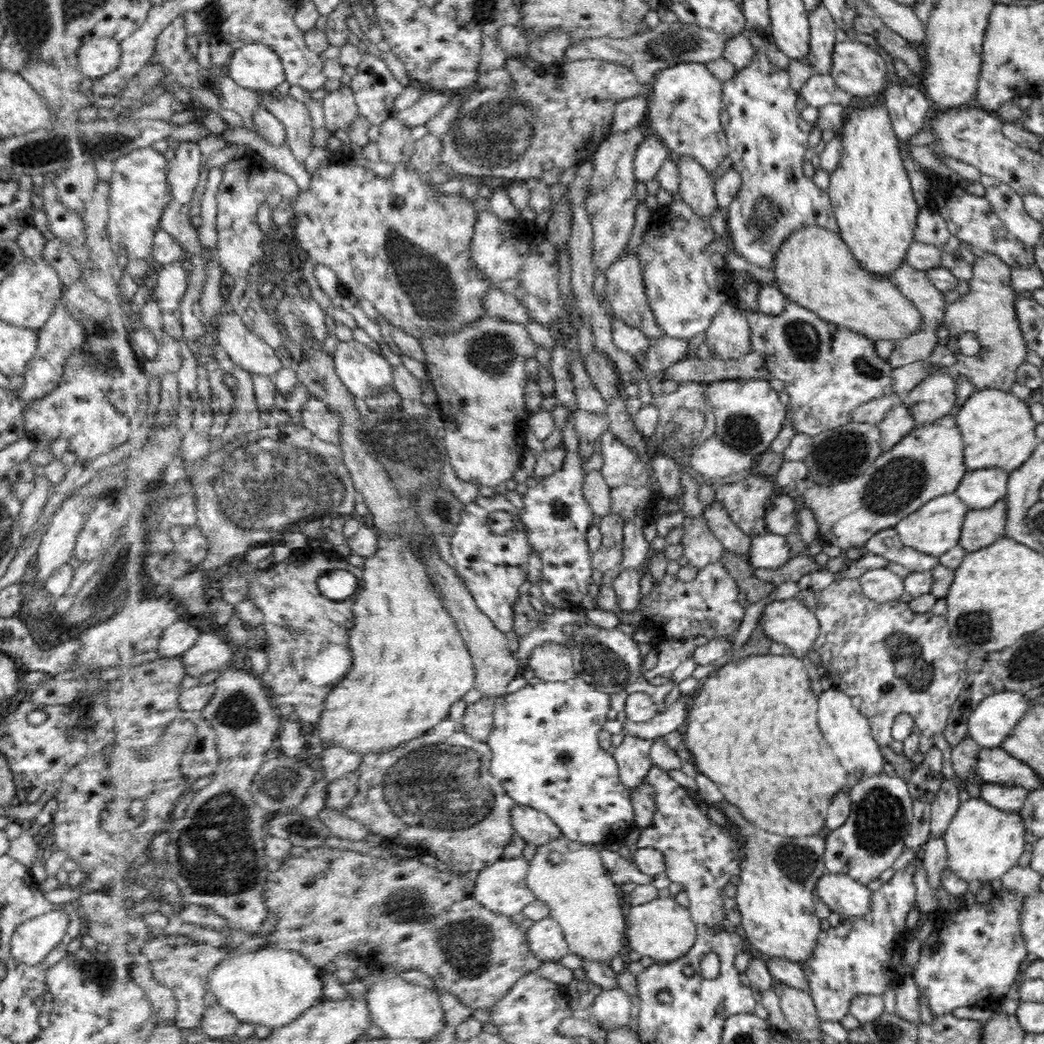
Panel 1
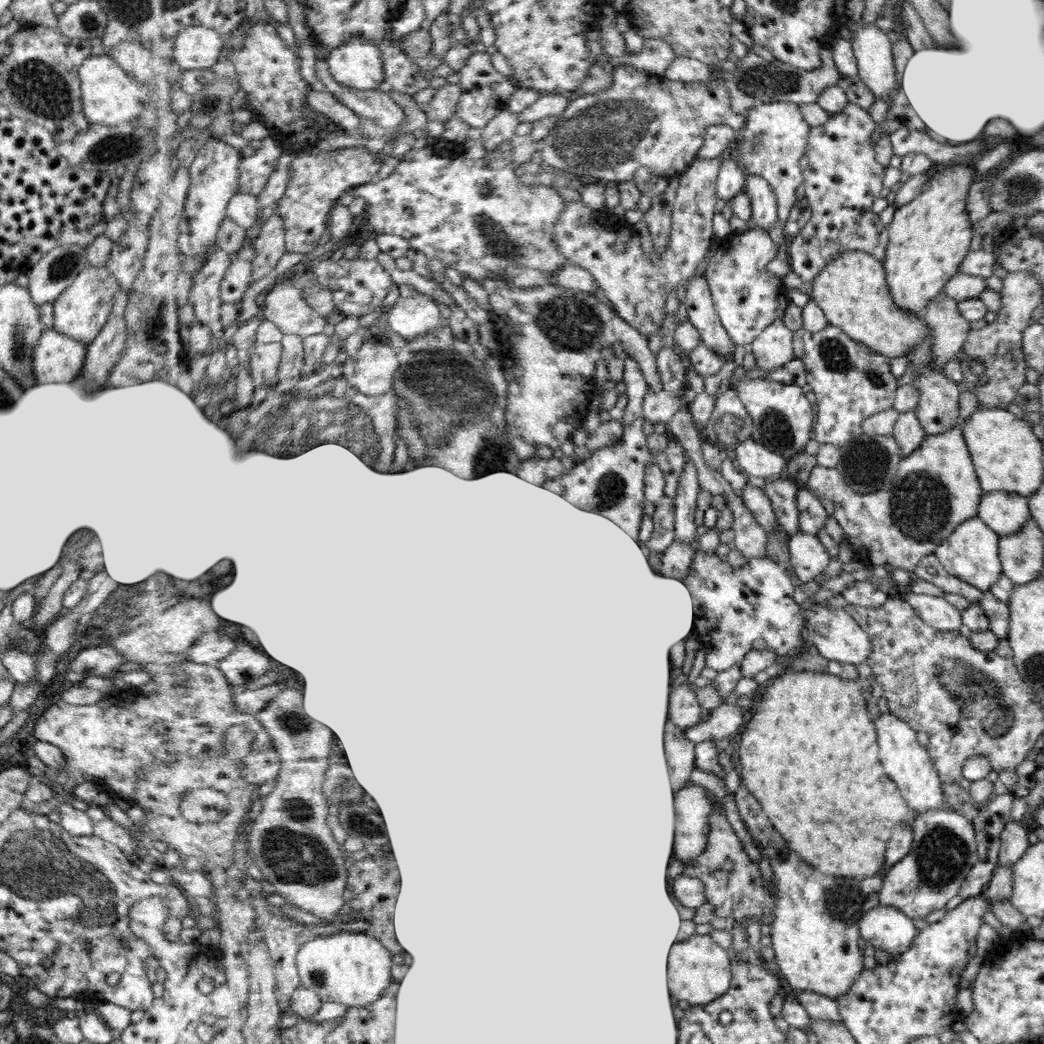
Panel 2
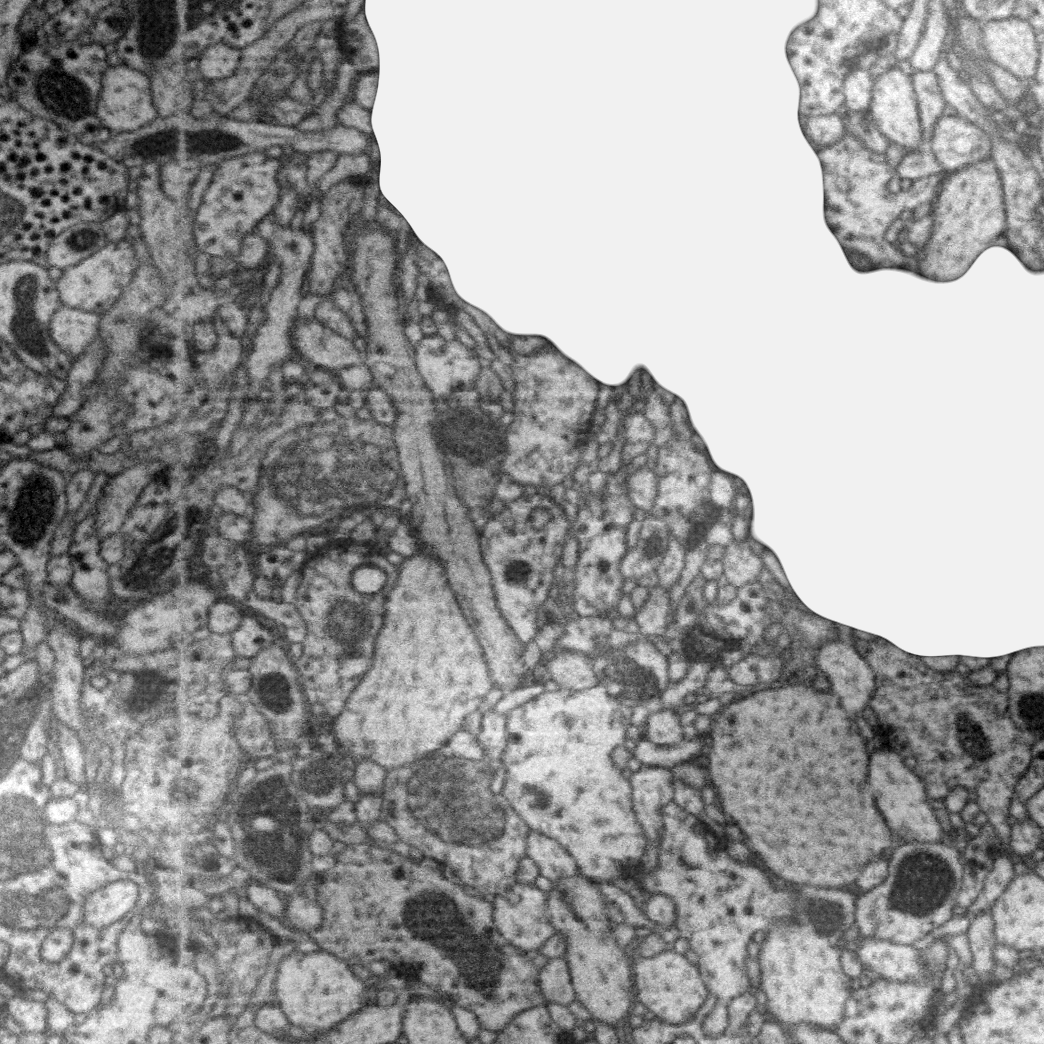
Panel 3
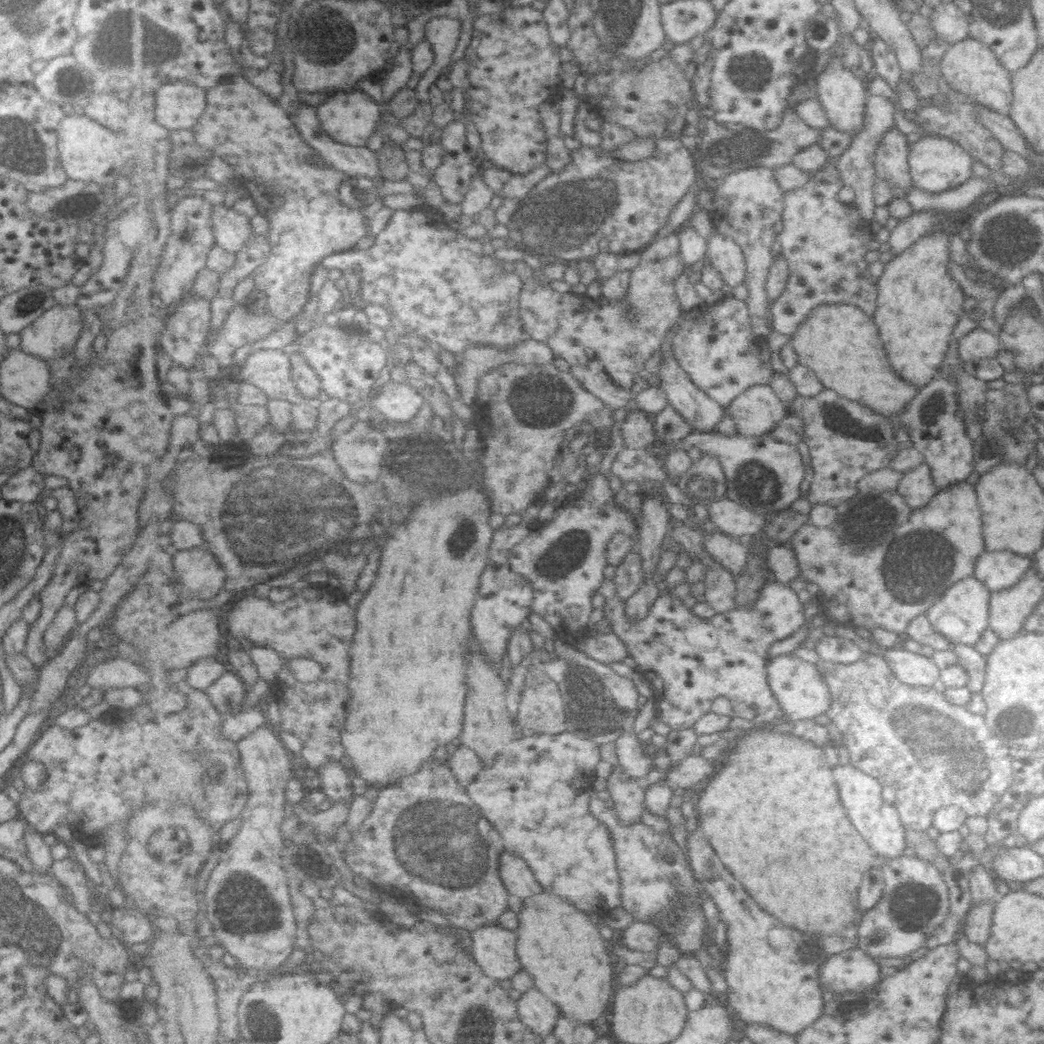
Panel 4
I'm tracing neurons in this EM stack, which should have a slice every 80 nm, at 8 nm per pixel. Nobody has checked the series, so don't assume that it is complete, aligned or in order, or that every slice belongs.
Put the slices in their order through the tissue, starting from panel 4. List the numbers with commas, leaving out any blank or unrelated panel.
4, 2, 1, 3

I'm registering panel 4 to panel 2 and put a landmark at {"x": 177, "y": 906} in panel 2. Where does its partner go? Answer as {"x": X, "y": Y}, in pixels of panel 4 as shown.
{"x": 120, "y": 954}

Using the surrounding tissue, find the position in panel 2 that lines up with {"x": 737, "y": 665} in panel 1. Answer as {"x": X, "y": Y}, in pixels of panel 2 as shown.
{"x": 792, "y": 673}

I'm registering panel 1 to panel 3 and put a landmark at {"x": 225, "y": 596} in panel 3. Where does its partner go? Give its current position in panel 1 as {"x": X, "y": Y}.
{"x": 180, "y": 615}

